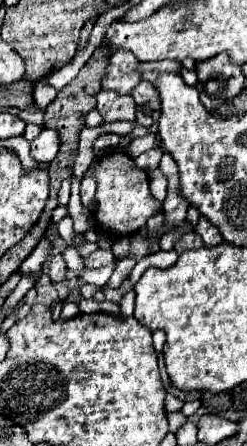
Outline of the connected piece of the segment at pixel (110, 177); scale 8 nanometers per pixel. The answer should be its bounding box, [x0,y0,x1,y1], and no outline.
[84,153,162,237]

